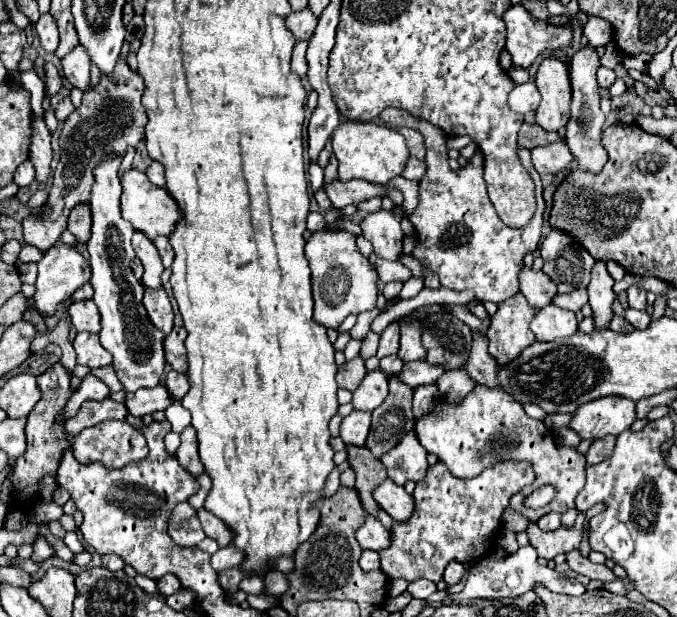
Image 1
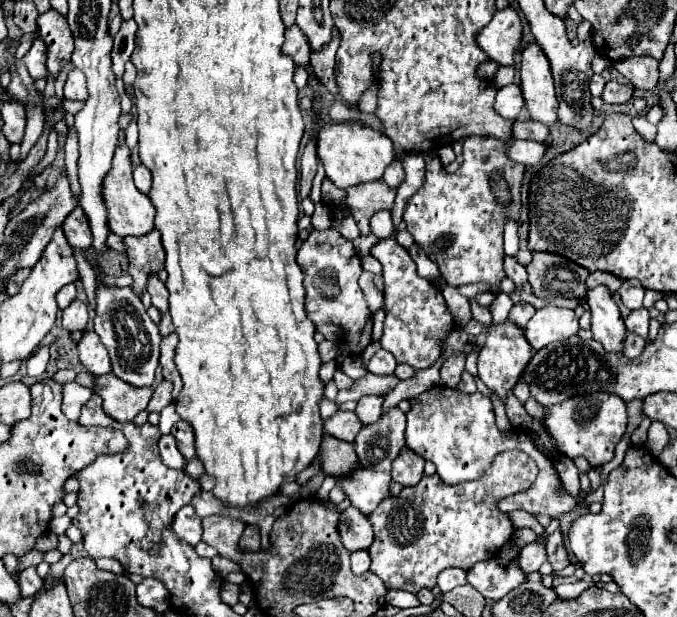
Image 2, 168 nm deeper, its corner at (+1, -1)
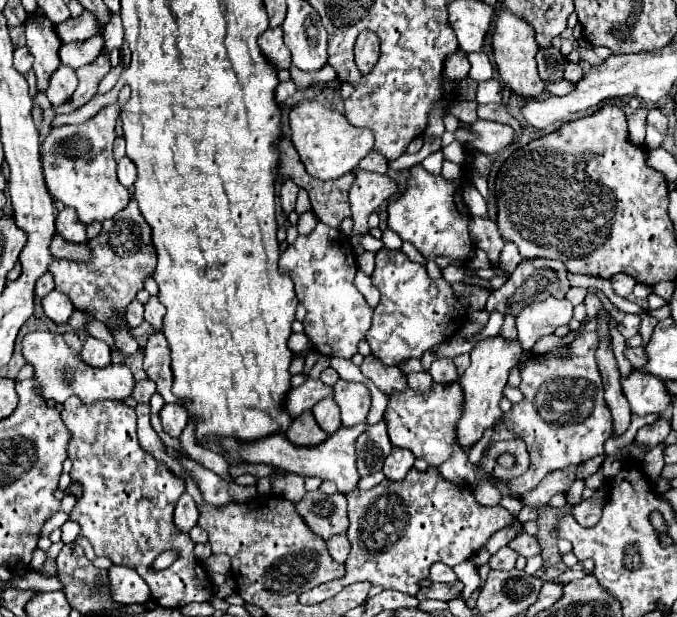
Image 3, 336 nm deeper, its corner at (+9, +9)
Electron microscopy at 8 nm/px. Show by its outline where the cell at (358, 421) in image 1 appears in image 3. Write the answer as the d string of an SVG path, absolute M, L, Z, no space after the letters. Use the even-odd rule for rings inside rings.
M325 398L317 402L313 406L313 416L327 434L335 434L341 428L341 410L333 398Z

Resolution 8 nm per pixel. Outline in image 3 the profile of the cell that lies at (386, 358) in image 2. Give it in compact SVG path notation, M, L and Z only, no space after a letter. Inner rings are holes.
M373 354L365 356L365 360L361 364L361 372L367 378L371 378L379 390L383 390L387 394L391 394L395 390L405 390L405 386L407 386L407 378L397 366L387 366Z

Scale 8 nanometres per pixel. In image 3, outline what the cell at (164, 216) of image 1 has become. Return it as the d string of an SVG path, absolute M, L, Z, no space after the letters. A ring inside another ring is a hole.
M111 104L105 110L101 110L97 116L87 120L85 124L79 126L59 126L49 132L49 136L41 144L41 160L43 160L43 172L45 172L45 182L49 188L49 194L53 200L61 200L65 206L71 206L77 210L79 220L83 224L103 222L111 220L117 212L127 208L131 200L131 192L119 184L117 180L117 162L113 154L113 142L115 142L115 122L117 116L121 114L119 104Z

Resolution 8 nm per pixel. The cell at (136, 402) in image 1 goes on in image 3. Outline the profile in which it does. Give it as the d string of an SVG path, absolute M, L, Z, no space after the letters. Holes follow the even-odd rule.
M31 332L23 338L23 356L29 364L35 366L35 380L41 384L41 394L45 400L53 398L55 402L65 402L69 396L79 396L85 404L95 404L99 400L125 400L131 396L135 380L133 374L129 370L129 366L125 364L109 364L105 368L93 368L89 364L85 364L77 352L73 352L59 334L53 332Z

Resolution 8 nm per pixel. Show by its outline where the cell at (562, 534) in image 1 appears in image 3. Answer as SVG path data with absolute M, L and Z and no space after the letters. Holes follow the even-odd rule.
M503 546L497 554L493 554L493 556L491 556L489 564L491 564L491 568L493 568L493 570L513 570L513 568L515 568L517 558L519 558L519 554L517 554L513 548Z

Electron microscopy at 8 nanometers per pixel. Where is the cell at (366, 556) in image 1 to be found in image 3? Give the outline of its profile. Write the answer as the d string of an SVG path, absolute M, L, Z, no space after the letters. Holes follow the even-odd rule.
M341 534L341 536L329 538L327 540L327 548L329 548L329 554L333 556L333 560L345 562L349 552L351 552L351 542L349 542L349 538L345 534Z

